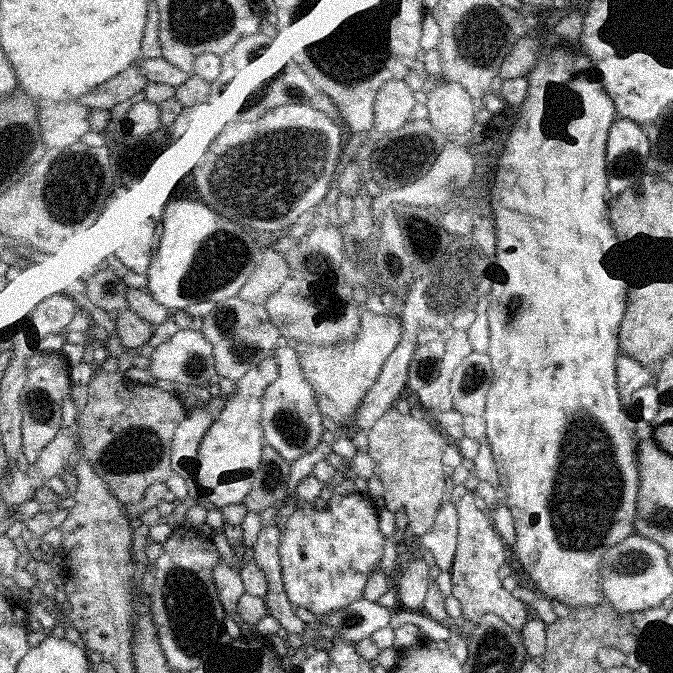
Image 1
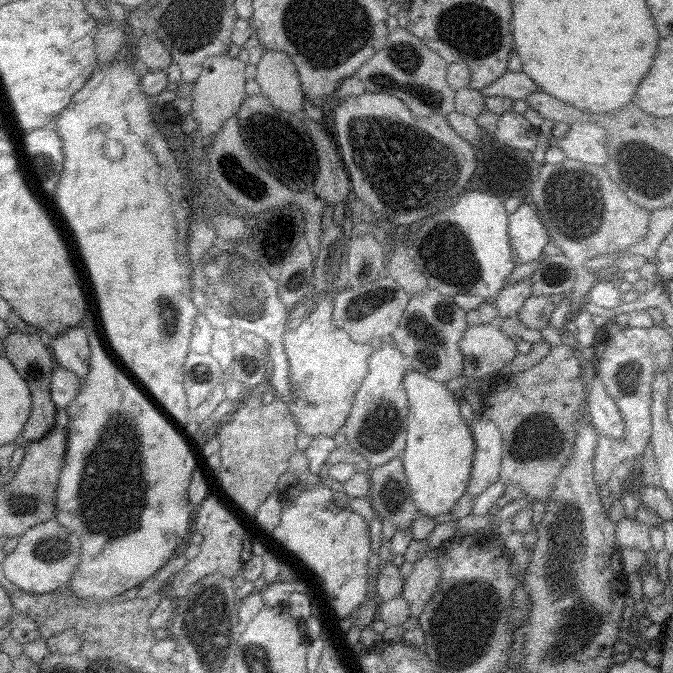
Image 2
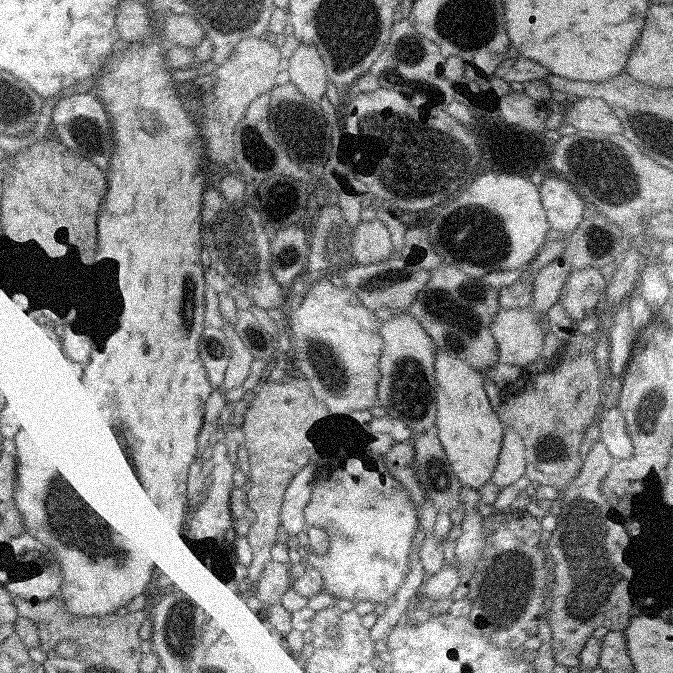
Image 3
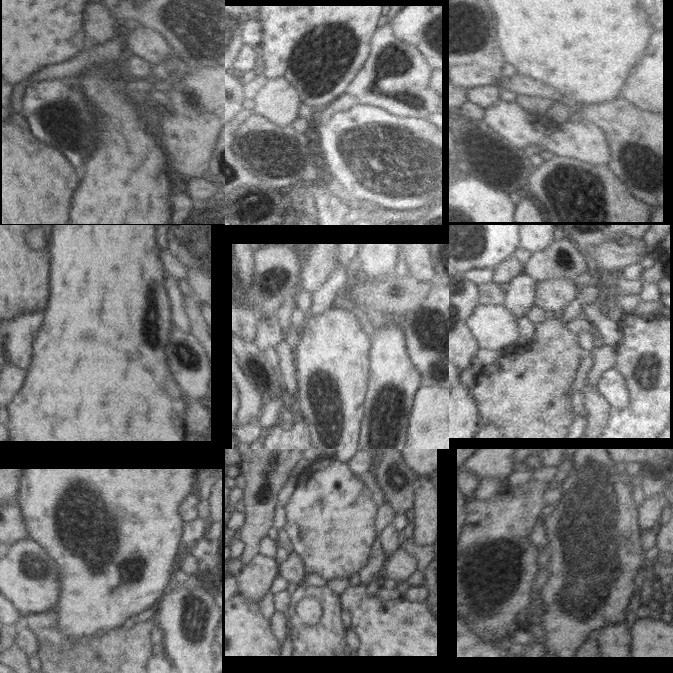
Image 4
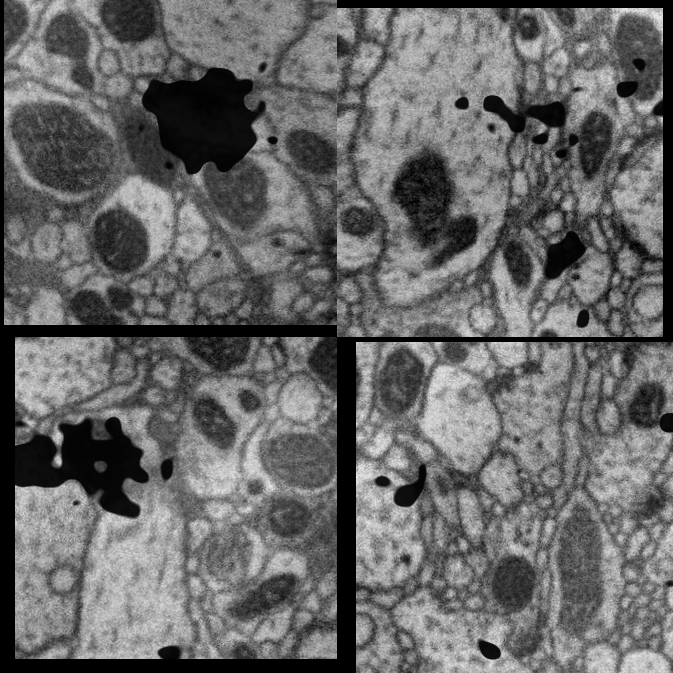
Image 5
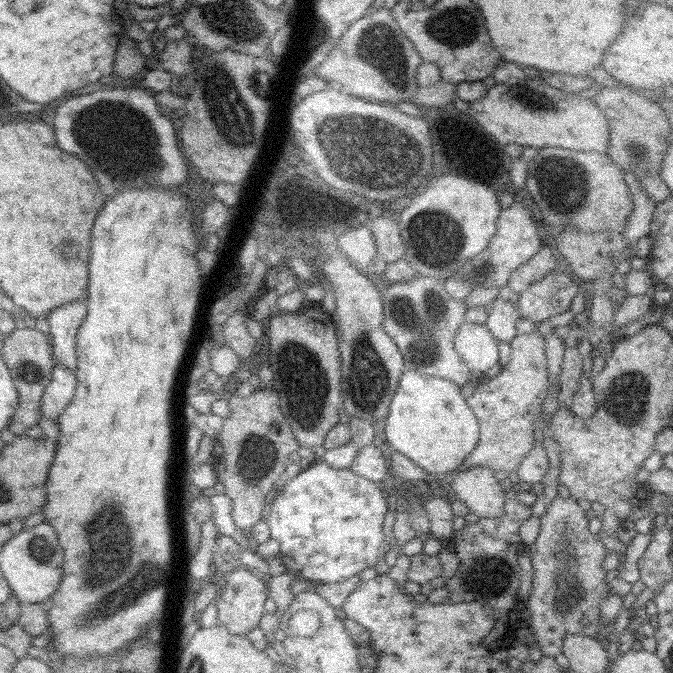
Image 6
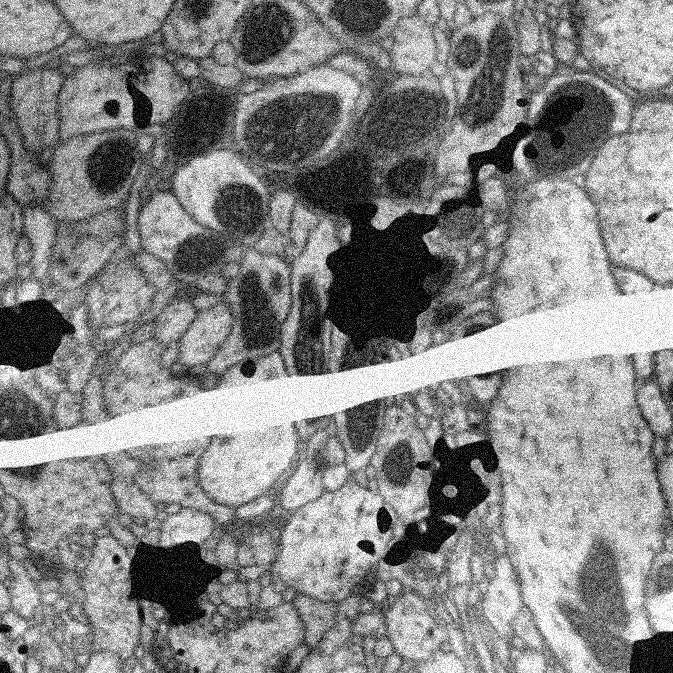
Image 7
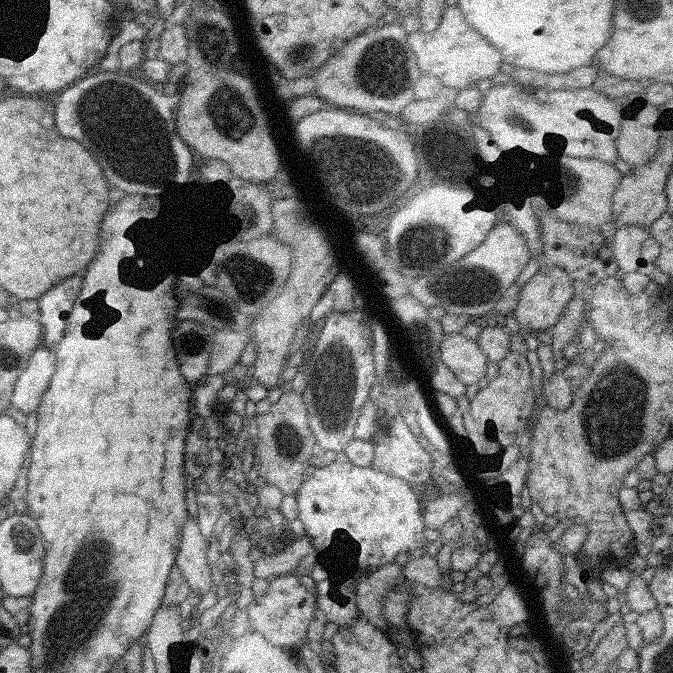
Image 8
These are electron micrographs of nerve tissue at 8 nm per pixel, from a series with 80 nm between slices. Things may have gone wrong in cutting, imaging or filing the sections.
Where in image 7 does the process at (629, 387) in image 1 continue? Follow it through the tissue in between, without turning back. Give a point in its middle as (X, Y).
(637, 287)

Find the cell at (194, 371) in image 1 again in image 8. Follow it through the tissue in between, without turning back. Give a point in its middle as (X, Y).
(463, 354)

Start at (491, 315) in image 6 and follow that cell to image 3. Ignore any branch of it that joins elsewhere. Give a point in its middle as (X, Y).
(547, 290)

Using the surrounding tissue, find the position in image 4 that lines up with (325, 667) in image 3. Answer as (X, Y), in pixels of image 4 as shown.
(304, 644)

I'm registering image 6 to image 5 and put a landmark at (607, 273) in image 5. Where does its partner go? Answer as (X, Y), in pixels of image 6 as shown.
(259, 596)

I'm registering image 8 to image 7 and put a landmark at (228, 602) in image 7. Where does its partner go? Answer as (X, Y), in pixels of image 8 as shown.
(471, 568)

